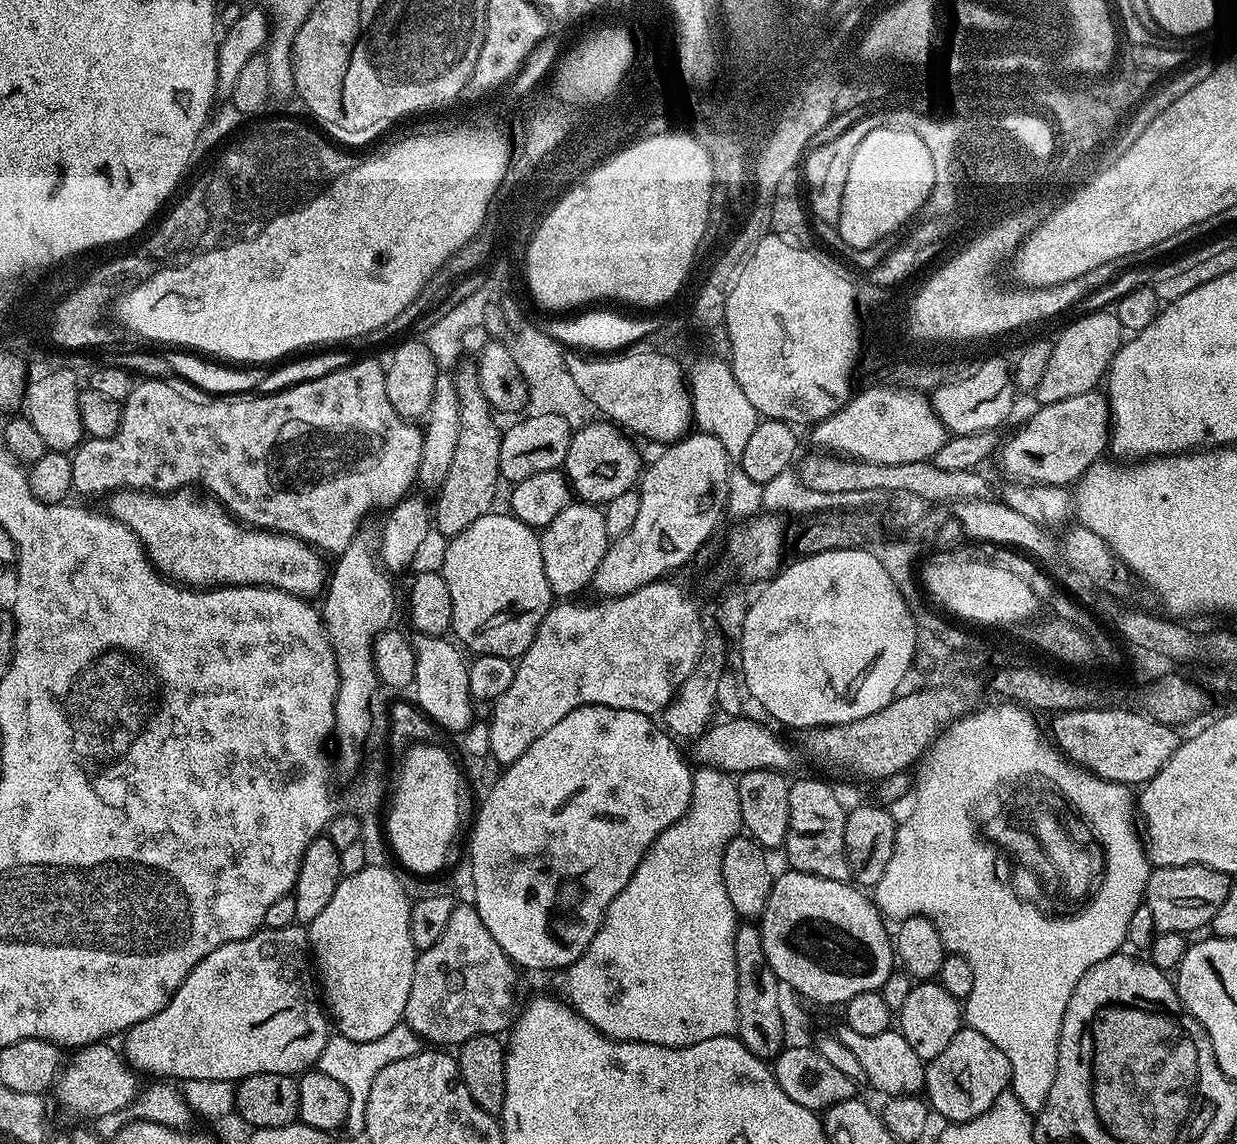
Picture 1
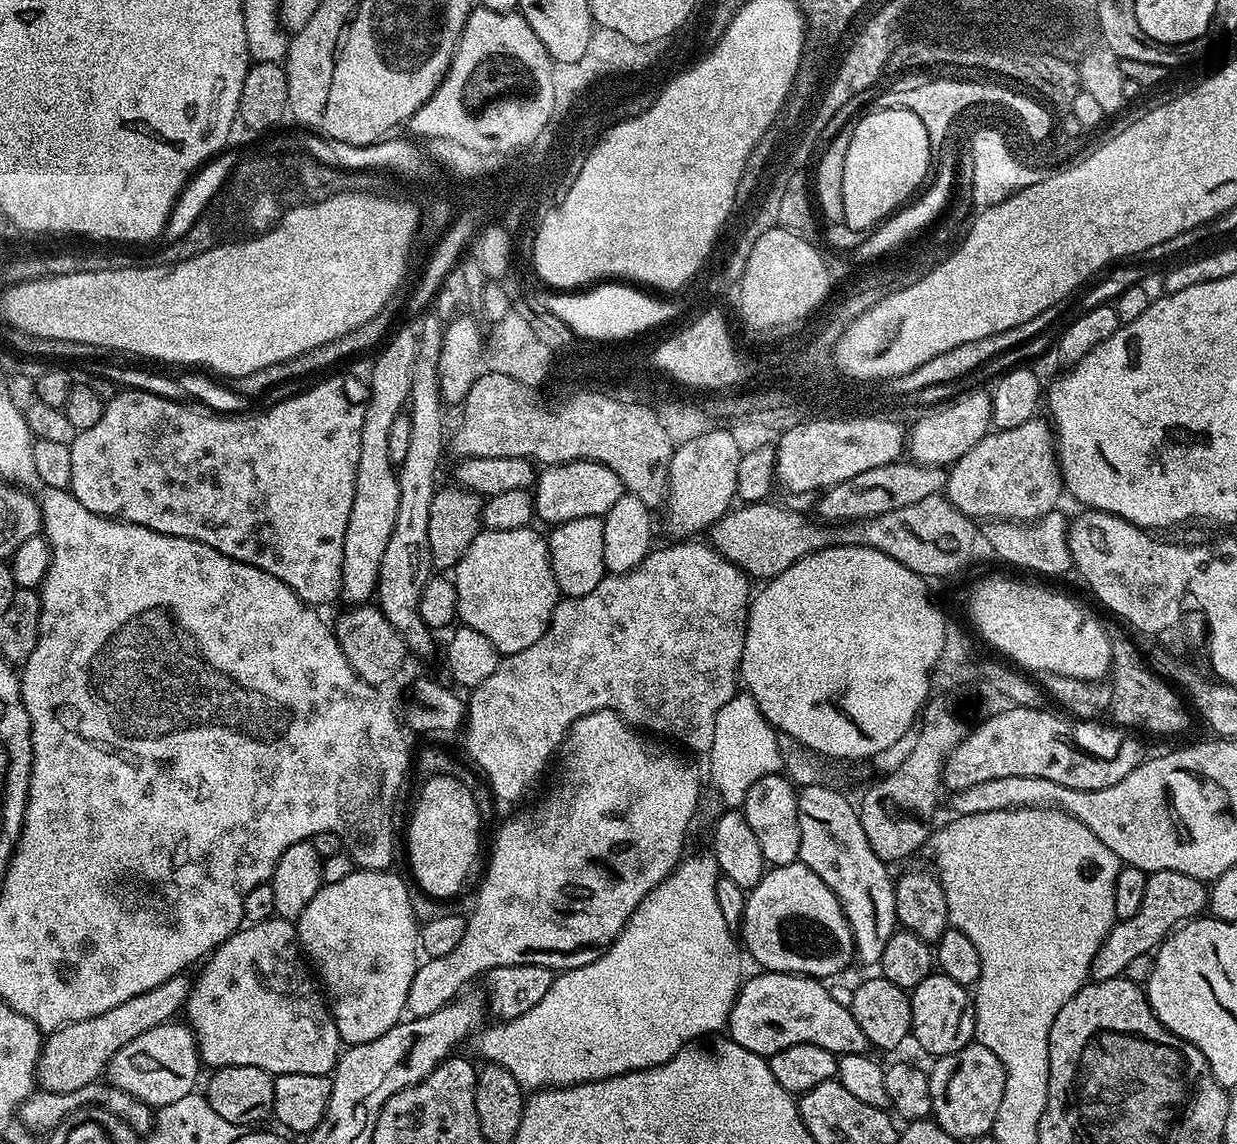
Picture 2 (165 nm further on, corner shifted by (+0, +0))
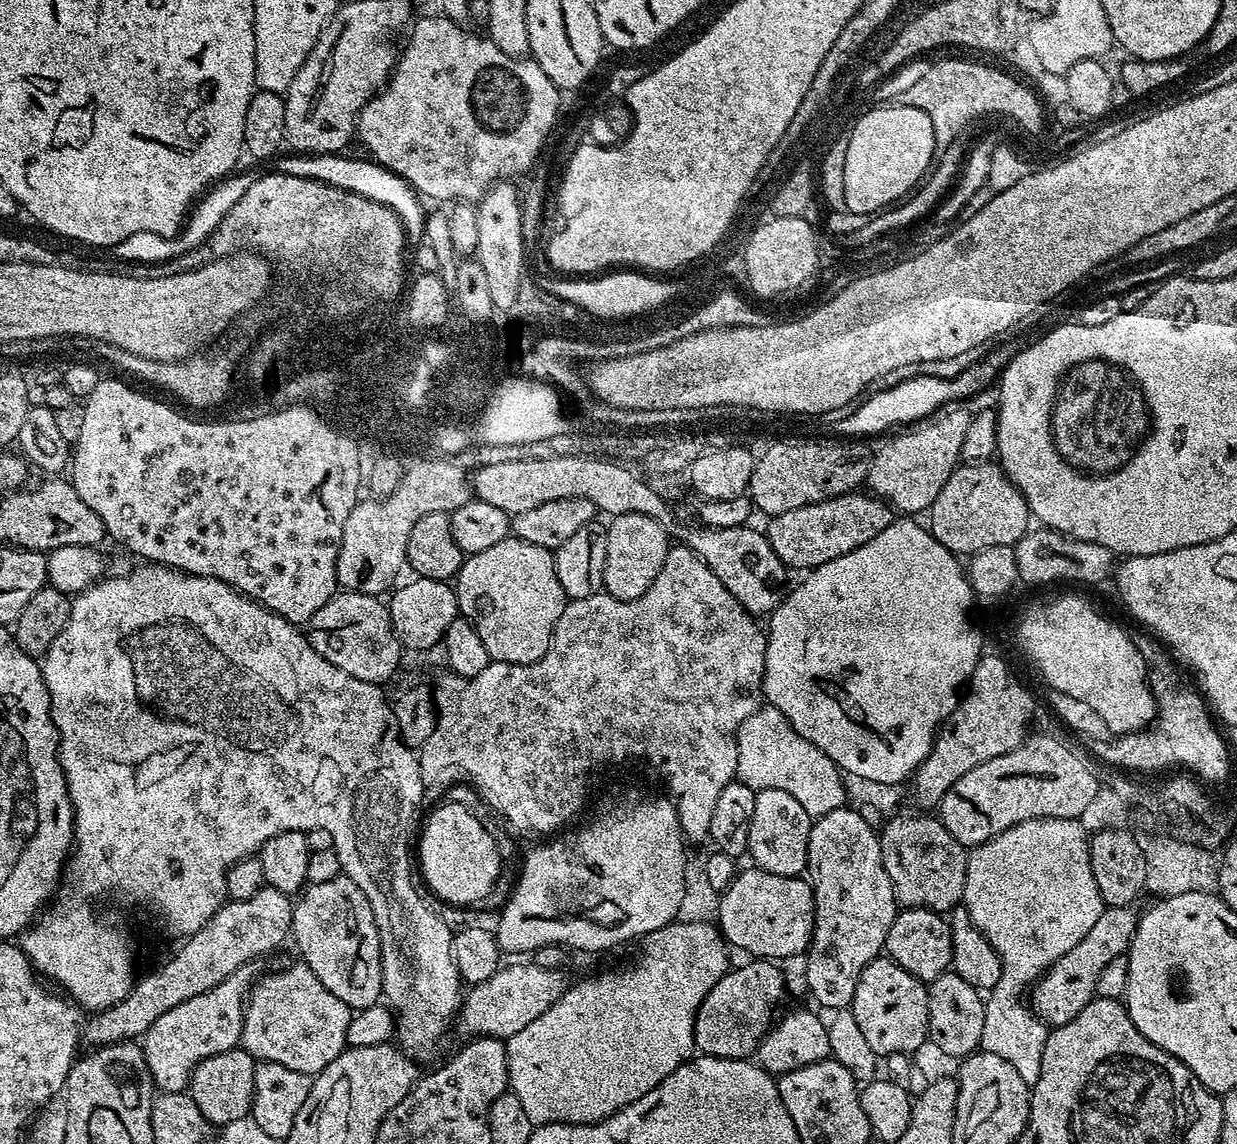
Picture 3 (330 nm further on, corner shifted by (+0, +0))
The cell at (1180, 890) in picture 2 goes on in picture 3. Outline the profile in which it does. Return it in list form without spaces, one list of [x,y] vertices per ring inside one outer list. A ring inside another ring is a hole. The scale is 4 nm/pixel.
[[[1132,906],[1105,907],[1104,913],[1094,922],[1094,927],[1073,946],[1066,950],[1062,958],[1058,958],[1040,976],[1030,989],[1030,1007],[1045,1024],[1052,1028],[1070,1022],[1070,1018],[1078,1018],[1089,1002],[1096,996],[1098,974],[1113,958],[1125,955],[1132,941],[1136,923],[1140,921],[1140,912]]]

